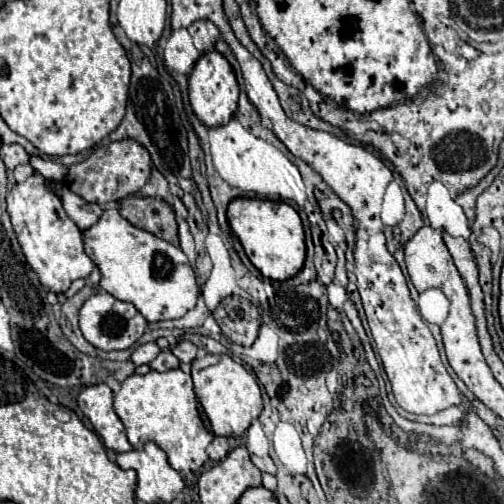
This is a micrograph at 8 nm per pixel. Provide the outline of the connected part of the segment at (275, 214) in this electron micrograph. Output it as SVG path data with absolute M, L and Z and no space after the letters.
M237 197L229 203L227 219L233 233L239 237L249 261L263 277L285 281L291 279L305 261L305 231L297 211L285 201Z

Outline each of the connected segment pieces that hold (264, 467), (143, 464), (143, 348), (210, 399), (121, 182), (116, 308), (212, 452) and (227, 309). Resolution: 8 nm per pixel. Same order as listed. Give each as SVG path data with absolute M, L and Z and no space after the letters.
M251 455L251 461L253 461L263 473L275 475L275 463L273 463L273 459L271 459L269 455L265 455L265 457L255 457L255 455Z
M145 443L143 449L117 453L117 465L137 471L135 497L145 503L169 503L185 487L181 475L169 465L165 451L155 443Z
M145 343L145 345L139 345L133 353L131 353L131 361L135 363L135 365L143 365L143 363L149 363L149 361L153 361L155 357L157 357L157 353L159 353L161 349L157 347L157 343Z
M221 355L221 359L213 365L197 369L197 363L191 367L191 377L195 385L197 399L211 423L215 435L243 435L251 421L261 413L261 393L255 377L241 365L235 363L229 355Z
M121 139L105 147L97 147L93 153L87 155L85 161L71 165L65 179L67 187L85 201L105 205L109 201L121 201L129 195L137 195L145 187L149 177L151 177L149 151L133 139Z
M97 291L93 297L89 297L79 311L79 329L81 329L83 337L93 347L103 349L103 351L129 349L143 335L145 327L147 327L145 317L131 303L119 301L105 291Z
M215 437L209 447L207 447L207 455L213 459L213 461L221 461L225 459L229 453L229 439L227 437Z
M239 295L225 297L211 315L231 343L243 347L251 347L255 343L261 327L261 315L249 299L243 299Z

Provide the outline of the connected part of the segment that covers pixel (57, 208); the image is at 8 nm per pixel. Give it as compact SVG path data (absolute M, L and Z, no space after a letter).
M31 175L23 183L17 183L7 195L7 213L11 217L17 241L23 249L23 255L29 267L37 273L43 287L53 293L65 293L75 279L87 279L93 263L83 251L81 231L67 217L61 201L51 193L41 175Z

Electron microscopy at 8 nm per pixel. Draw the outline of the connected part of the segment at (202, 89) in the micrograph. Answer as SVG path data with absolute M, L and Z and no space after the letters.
M219 51L203 53L197 61L197 65L189 73L189 101L191 101L193 113L207 127L223 125L235 115L237 97L239 97L239 83L237 83L237 77L235 77L229 61Z

